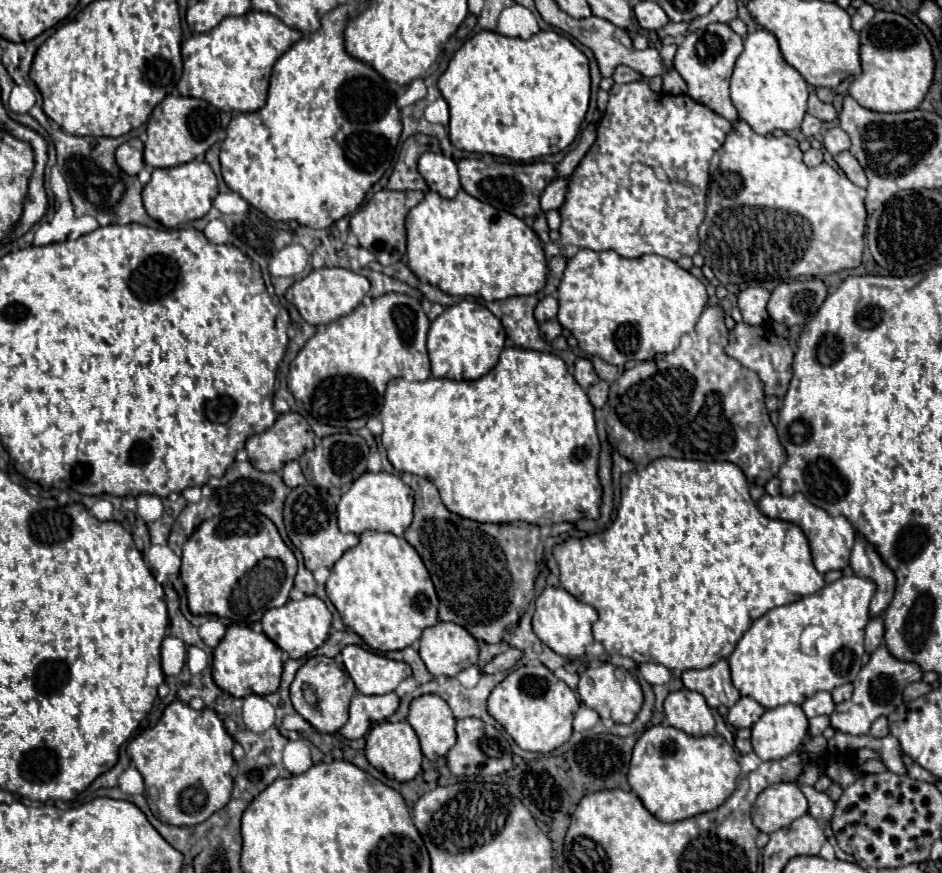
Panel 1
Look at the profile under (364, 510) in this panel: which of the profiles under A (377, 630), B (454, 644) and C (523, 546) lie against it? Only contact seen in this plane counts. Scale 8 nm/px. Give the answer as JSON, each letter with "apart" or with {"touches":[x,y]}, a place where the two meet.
{"A":{"touches":[382,531]},"B":"apart","C":{"touches":[413,499]}}

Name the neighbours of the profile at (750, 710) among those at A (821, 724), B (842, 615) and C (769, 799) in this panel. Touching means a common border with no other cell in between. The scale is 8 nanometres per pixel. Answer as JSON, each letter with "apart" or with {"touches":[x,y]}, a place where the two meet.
{"A":"apart","B":{"touches":[755,700]},"C":"apart"}

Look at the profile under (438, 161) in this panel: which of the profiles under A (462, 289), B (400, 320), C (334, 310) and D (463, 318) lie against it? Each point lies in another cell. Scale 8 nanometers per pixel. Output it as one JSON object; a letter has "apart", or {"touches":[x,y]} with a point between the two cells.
{"A":{"touches":[441,195]},"B":"apart","C":"apart","D":"apart"}

